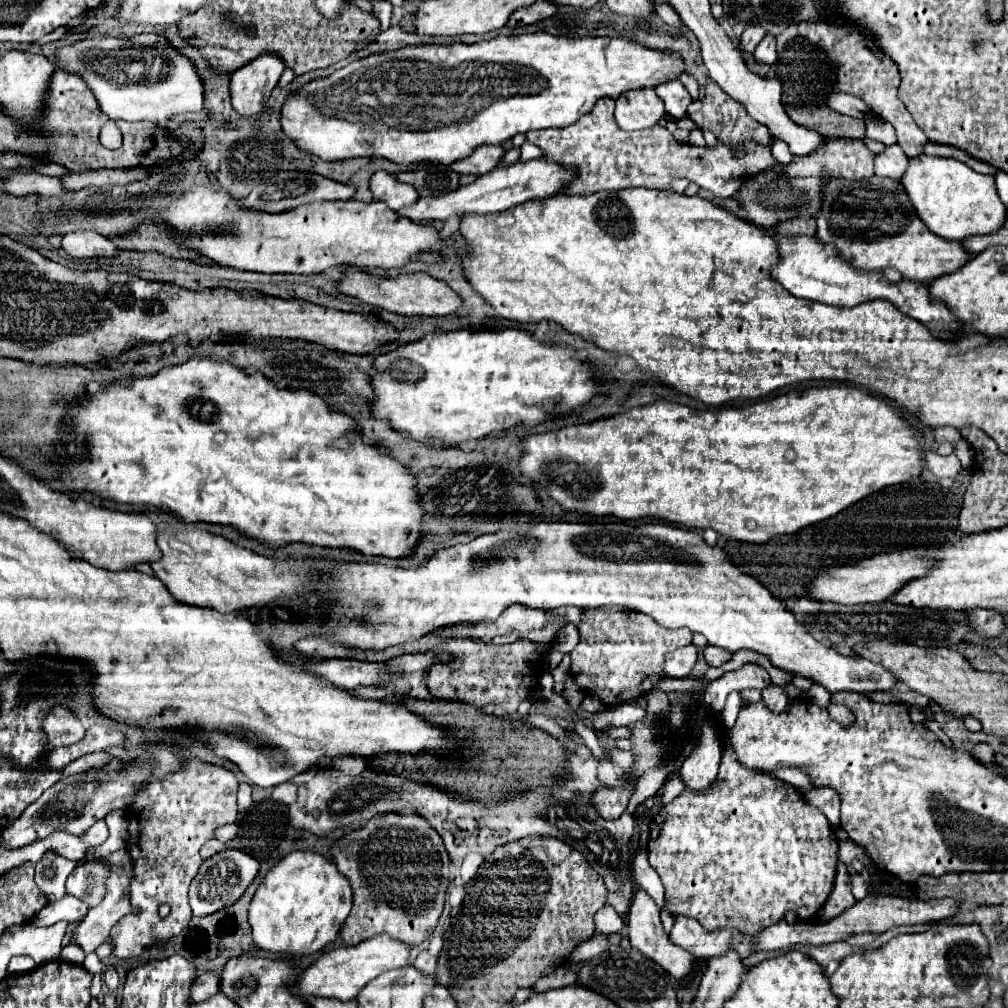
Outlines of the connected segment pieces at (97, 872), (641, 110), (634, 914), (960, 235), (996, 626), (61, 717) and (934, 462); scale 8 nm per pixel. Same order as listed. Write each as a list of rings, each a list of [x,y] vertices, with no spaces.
[[[102,863],[78,865],[66,881],[66,893],[86,901],[88,907],[94,907],[106,895],[106,879],[110,877],[110,871],[112,869],[108,865],[104,867]]]
[[[636,89],[616,99],[616,123],[624,131],[654,127],[666,115],[662,99],[654,89]]]
[[[640,887],[634,891],[632,903],[630,903],[630,911],[626,915],[626,931],[628,931],[628,941],[632,943],[632,947],[636,947],[640,953],[644,953],[646,957],[650,957],[658,965],[662,965],[676,979],[684,979],[692,971],[692,965],[698,961],[690,953],[686,953],[684,949],[680,949],[680,947],[676,947],[676,945],[670,943],[670,939],[664,933],[662,923],[660,923],[660,907]]]
[[[922,153],[910,159],[900,183],[906,189],[906,195],[910,195],[910,203],[914,205],[920,221],[942,239],[962,241],[970,235],[992,233],[1006,219],[1006,207],[996,193],[994,177],[980,175],[962,161]]]
[[[972,609],[968,621],[976,633],[982,633],[986,637],[998,637],[1006,619],[1000,613],[990,613],[990,609]]]
[[[64,707],[52,709],[52,713],[44,721],[44,731],[48,733],[48,743],[52,741],[54,747],[76,743],[86,733],[80,719],[70,709],[64,709]]]
[[[928,451],[924,457],[924,467],[936,477],[936,479],[944,479],[944,477],[956,477],[960,471],[960,459],[956,457],[956,453],[942,457],[936,451]]]

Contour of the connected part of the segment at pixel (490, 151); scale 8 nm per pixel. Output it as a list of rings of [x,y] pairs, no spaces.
[[[480,145],[478,149],[474,149],[474,153],[470,157],[464,157],[462,161],[454,161],[454,165],[450,165],[450,167],[456,173],[484,175],[498,165],[502,155],[504,155],[504,149],[500,145]]]

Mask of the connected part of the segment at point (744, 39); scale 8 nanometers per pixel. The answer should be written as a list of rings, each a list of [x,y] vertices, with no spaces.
[[[748,25],[748,27],[744,29],[742,37],[740,37],[740,51],[742,51],[742,55],[744,55],[744,57],[746,57],[746,55],[752,55],[764,35],[766,35],[766,33],[764,33],[762,25]]]

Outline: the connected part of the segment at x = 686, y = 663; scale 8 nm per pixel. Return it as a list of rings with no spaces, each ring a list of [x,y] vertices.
[[[694,643],[668,653],[664,673],[668,677],[686,677],[686,675],[690,675],[694,665],[698,663],[698,653],[700,653],[700,647],[696,647]]]

